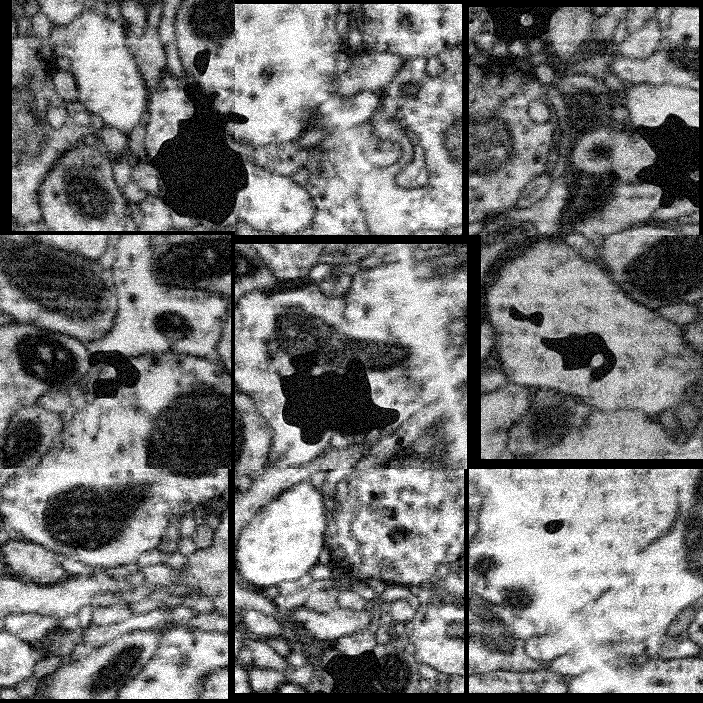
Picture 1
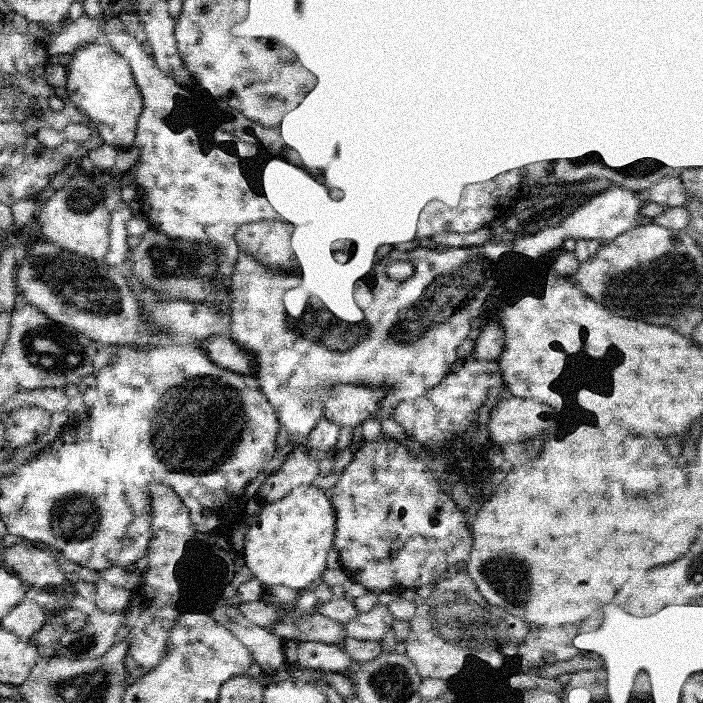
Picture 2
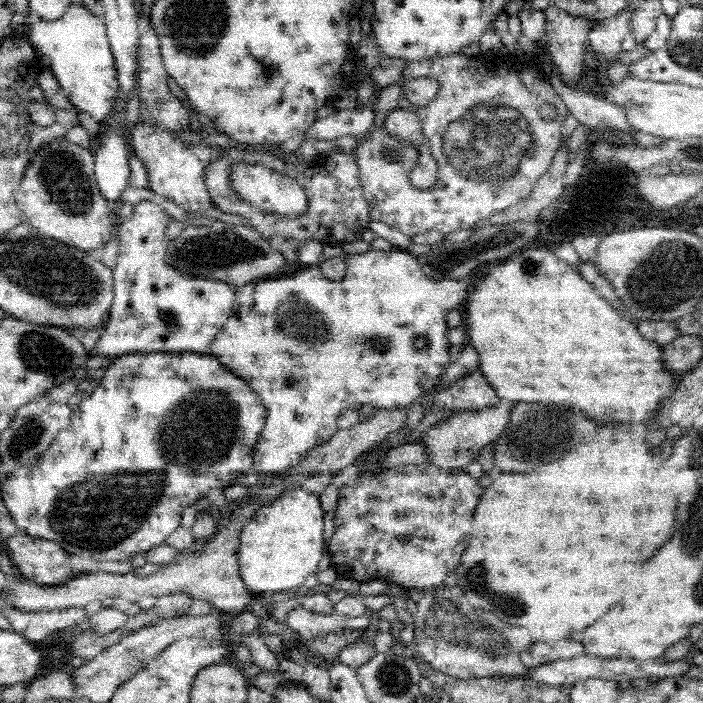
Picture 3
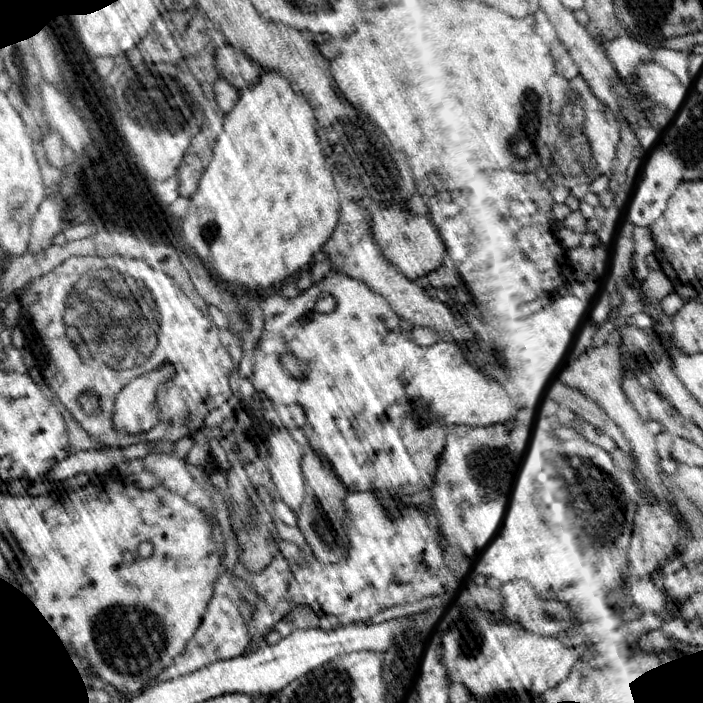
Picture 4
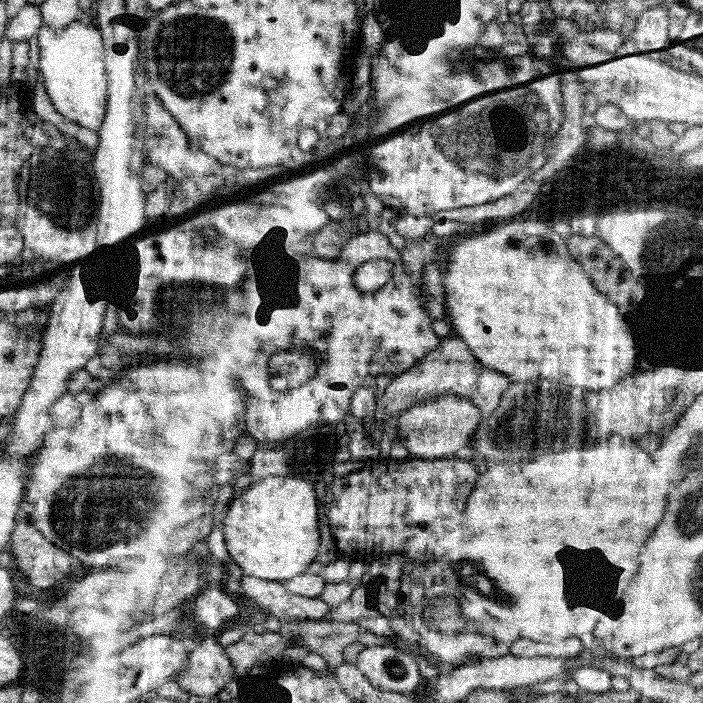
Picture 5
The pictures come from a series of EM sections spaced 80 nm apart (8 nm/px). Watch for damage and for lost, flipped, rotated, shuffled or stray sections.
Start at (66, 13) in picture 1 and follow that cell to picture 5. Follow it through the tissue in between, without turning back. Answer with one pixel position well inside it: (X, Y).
(64, 8)

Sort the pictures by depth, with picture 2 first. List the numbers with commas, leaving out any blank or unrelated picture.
2, 1, 3, 4, 5

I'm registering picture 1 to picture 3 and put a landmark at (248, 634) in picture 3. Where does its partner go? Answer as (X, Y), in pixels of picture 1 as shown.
(246, 629)

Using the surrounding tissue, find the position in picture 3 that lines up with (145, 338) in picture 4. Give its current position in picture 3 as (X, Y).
(459, 166)

